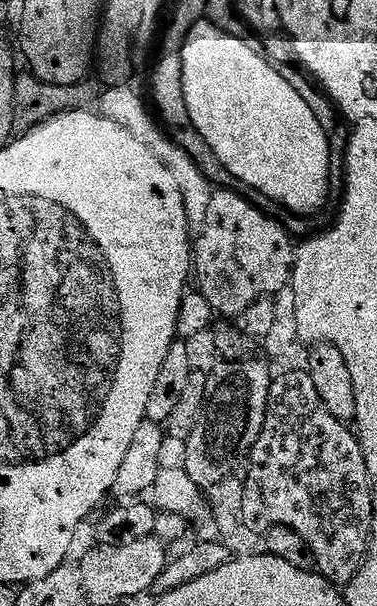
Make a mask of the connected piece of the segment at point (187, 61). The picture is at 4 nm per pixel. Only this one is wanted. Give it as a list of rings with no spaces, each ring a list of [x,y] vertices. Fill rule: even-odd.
[[[212,23],[199,24],[194,24],[185,33],[185,42],[181,47],[183,95],[187,111],[191,115],[191,123],[195,123],[195,131],[199,131],[203,139],[207,139],[207,147],[211,147],[219,163],[227,167],[227,171],[231,171],[231,175],[235,175],[235,179],[239,179],[242,185],[267,195],[267,199],[277,197],[280,201],[285,201],[285,205],[293,205],[293,209],[313,209],[313,205],[317,205],[317,201],[325,197],[325,137],[321,137],[321,129],[317,129],[317,121],[313,121],[313,113],[309,113],[307,103],[302,103],[301,97],[297,97],[297,93],[293,93],[293,89],[289,89],[289,85],[285,85],[285,81],[281,81],[277,73],[273,73],[273,65],[268,59],[251,50],[241,38],[225,33]]]

